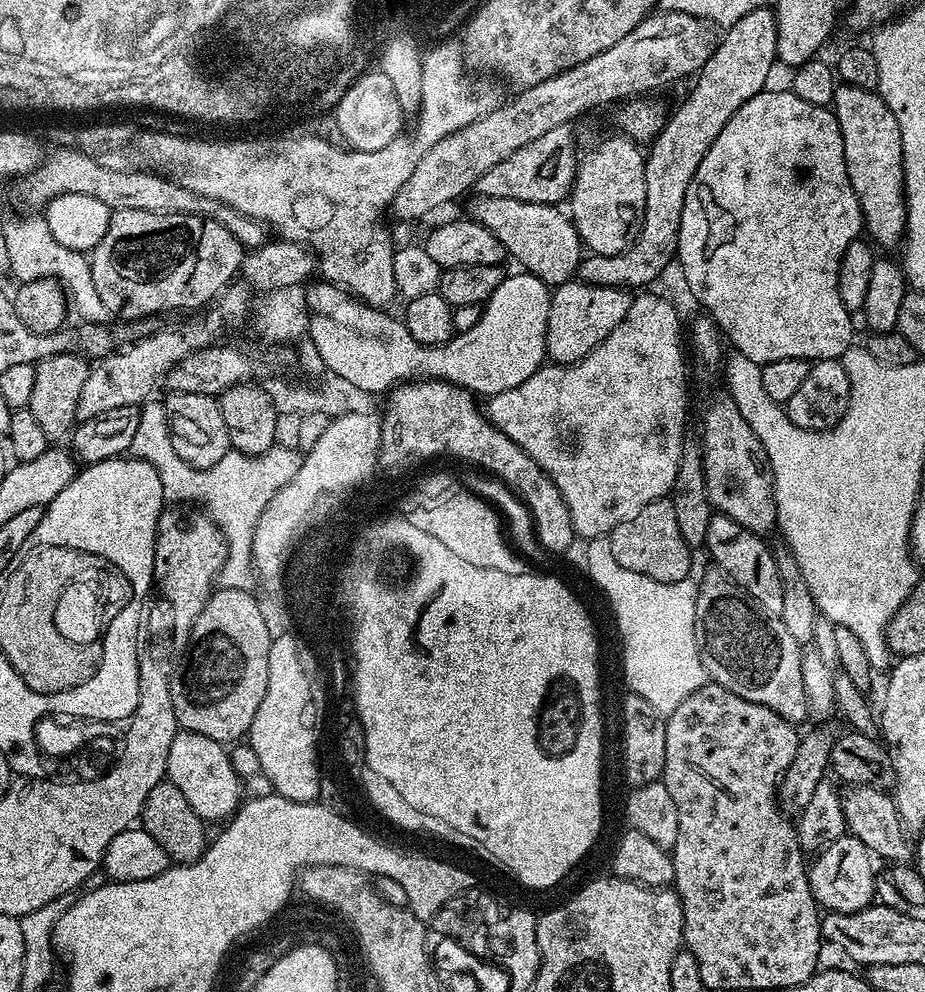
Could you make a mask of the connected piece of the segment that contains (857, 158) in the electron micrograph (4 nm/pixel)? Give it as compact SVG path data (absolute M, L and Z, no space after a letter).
M845 83L837 87L830 107L842 130L844 171L850 186L854 186L854 194L858 194L867 235L876 246L899 245L908 230L908 197L904 193L904 159L898 118L894 118L879 91L862 90Z

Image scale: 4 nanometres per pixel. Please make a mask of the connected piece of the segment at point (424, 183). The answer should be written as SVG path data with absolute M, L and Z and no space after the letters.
M660 10L648 15L634 30L630 30L630 34L626 34L626 38L622 38L622 42L614 42L610 50L602 50L602 54L594 54L594 58L586 62L575 64L556 76L517 91L516 98L509 104L508 101L501 103L499 108L487 112L482 119L475 120L470 126L459 128L457 132L442 138L442 142L434 142L434 146L430 146L430 150L422 154L418 166L414 166L414 174L406 178L402 190L394 194L390 205L391 215L396 215L400 220L420 220L423 216L430 215L435 208L458 199L467 188L468 191L475 189L478 178L486 174L490 166L498 166L502 158L514 154L514 150L526 146L526 142L534 142L534 138L542 138L542 134L554 130L554 126L571 125L572 120L578 119L583 112L588 112L591 108L600 108L603 104L614 103L615 105L617 102L627 102L633 98L643 97L645 94L655 93L652 92L655 88L664 88L675 80L684 80L687 76L695 77L712 53L714 36L712 40L711 30L713 31L705 21L685 12Z

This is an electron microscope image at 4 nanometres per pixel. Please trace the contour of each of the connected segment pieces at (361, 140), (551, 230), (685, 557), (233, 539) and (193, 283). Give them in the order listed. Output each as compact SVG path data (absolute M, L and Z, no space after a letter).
M379 70L367 71L359 77L336 105L334 115L339 137L345 143L347 141L349 143L347 145L353 151L358 152L373 152L388 146L401 135L400 128L404 119L390 78Z
M473 195L472 201L468 204L467 215L477 220L498 242L502 242L505 253L517 260L523 271L531 272L538 277L543 284L555 286L564 284L567 280L573 279L580 271L582 259L582 245L576 225L572 223L572 217L567 211L561 210L554 204L535 204L534 202L522 202L518 198L486 198L485 196Z
M671 499L655 500L647 504L634 518L626 518L608 536L610 550L614 554L614 562L618 566L626 566L626 570L634 570L634 574L642 574L646 578L654 578L654 582L682 582L689 579L692 568L693 549L682 538L678 531L678 521L674 514Z
M156 398L149 399L140 408L138 418L138 431L134 434L134 442L130 442L128 452L133 457L142 462L146 462L150 468L158 470L158 478L162 478L162 490L164 491L165 501L175 502L180 506L203 506L212 520L220 527L220 532L224 536L224 541L228 544L228 557L226 562L220 565L218 584L221 588L237 588L252 592L255 584L258 584L258 577L255 568L252 566L252 547L254 546L254 530L258 526L258 518L262 518L262 510L266 510L266 502L298 474L298 466L302 466L303 455L295 447L280 448L274 446L270 451L262 456L247 456L241 452L230 450L218 462L209 468L195 468L186 462L186 458L181 458L178 450L174 450L172 435L168 429L168 419L163 403Z
M115 210L109 215L106 234L90 253L95 289L102 305L113 317L144 320L159 312L184 312L187 308L211 305L237 279L246 250L222 226L203 216L154 214L151 210Z

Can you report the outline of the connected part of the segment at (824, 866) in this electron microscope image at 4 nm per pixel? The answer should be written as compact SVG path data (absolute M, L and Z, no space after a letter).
M845 834L830 846L815 853L808 868L808 884L817 905L828 912L857 912L873 903L876 894L877 869L872 869L874 857L868 847L851 834Z

